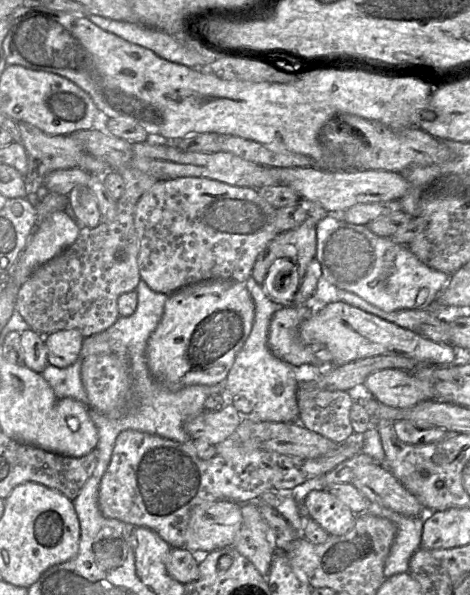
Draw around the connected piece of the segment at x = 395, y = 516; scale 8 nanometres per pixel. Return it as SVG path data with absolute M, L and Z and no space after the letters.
M371 504L365 513L387 518L396 527L396 535L384 565L385 577L408 572L411 557L421 548L423 516L407 517L378 504Z

